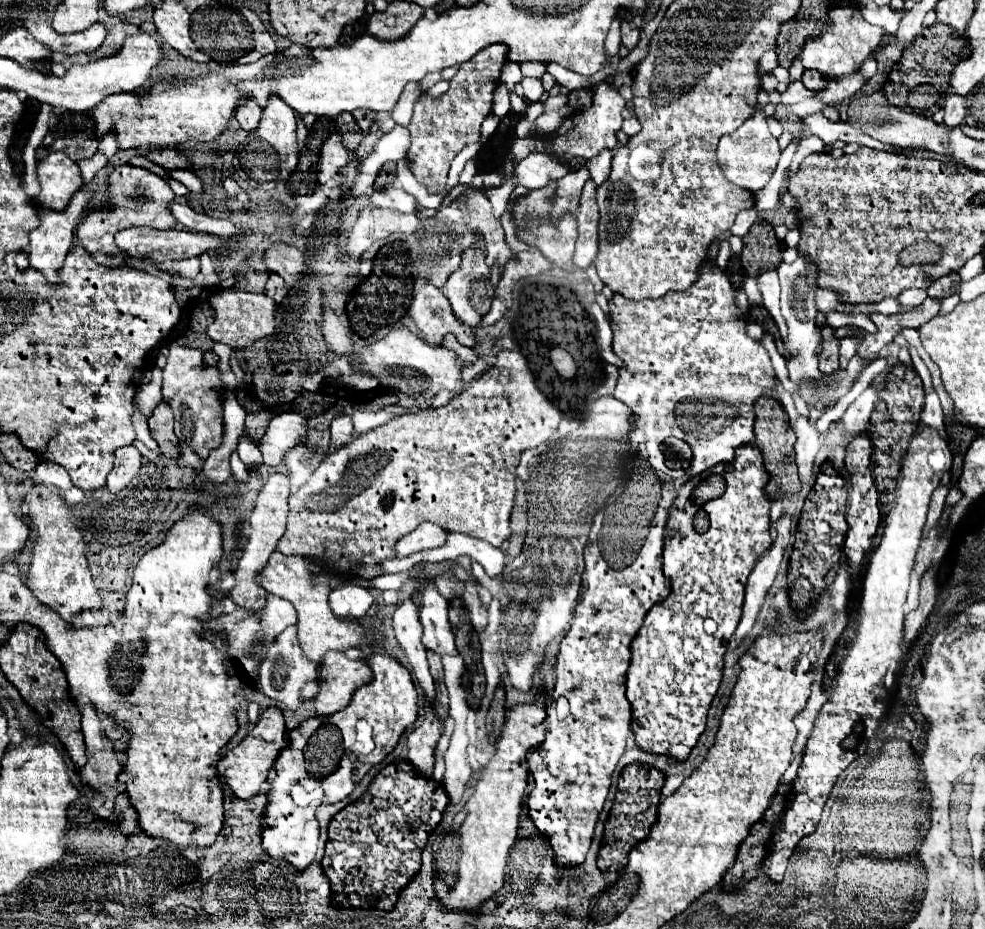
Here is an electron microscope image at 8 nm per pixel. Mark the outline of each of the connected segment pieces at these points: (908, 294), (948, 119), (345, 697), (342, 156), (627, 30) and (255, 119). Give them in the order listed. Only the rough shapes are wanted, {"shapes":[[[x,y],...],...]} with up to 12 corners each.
{"shapes":[[[904,290],[900,304],[918,306],[928,298],[926,290]],[[944,98],[944,124],[960,126],[966,116],[966,98]],[[326,652],[320,662],[316,714],[328,716],[370,680],[362,660]],[[330,136],[320,150],[320,176],[328,182],[348,164],[340,136]],[[622,20],[622,44],[632,50],[640,30],[632,20]],[[252,98],[240,102],[236,120],[244,130],[254,130],[262,108]]]}

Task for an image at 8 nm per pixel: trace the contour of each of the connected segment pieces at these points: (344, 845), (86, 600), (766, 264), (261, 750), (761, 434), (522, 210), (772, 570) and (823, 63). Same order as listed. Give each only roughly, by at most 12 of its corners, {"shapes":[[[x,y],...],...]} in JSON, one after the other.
{"shapes":[[[406,760],[330,822],[334,906],[364,908],[420,870],[448,802]],[[32,484],[38,530],[26,584],[68,624],[100,608],[72,506]],[[756,222],[740,254],[750,276],[774,270],[782,248],[770,222]],[[266,708],[218,772],[238,798],[260,792],[288,746],[284,714]],[[758,398],[756,446],[774,490],[800,488],[796,436],[774,398]],[[554,182],[510,204],[516,236],[572,270],[576,218],[550,220]],[[790,516],[776,522],[776,540],[758,558],[748,584],[736,642],[750,634],[790,540]],[[854,2],[832,6],[804,68],[826,78],[858,72],[882,44]]]}

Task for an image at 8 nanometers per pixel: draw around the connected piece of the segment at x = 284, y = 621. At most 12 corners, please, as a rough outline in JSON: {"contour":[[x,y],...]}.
{"contour":[[268,594],[264,614],[246,610],[212,619],[206,632],[228,636],[228,652],[248,658],[254,642],[272,642],[296,624],[290,602]]}

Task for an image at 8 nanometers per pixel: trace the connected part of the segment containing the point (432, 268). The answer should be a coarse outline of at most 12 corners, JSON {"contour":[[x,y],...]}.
{"contour":[[468,188],[408,236],[412,276],[442,288],[460,252],[486,240],[500,272],[512,252],[484,190]]}

